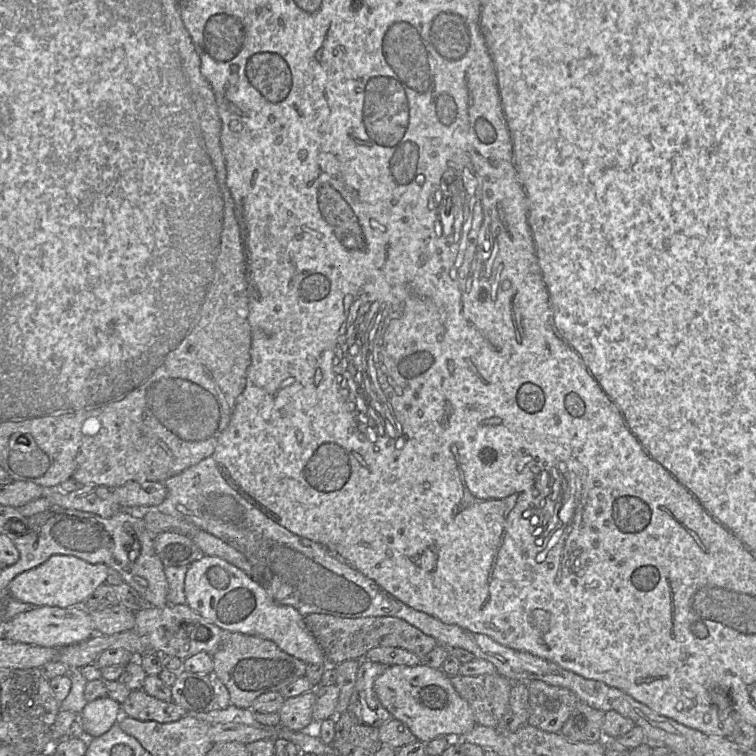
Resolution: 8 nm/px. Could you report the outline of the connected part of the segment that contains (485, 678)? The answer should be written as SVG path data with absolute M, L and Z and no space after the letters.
M499 673L450 677L459 695L469 704L476 725L496 727L506 712L513 682Z

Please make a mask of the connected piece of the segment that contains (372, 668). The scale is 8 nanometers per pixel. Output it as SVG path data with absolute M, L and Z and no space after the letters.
M361 660L348 705L348 710L353 712L360 722L373 728L379 728L393 719L391 713L382 706L373 691L374 681L387 667L380 663Z

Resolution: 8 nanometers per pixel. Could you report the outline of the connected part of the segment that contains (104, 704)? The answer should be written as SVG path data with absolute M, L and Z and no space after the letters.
M110 697L88 702L83 708L79 723L87 739L106 733L122 716L122 705Z

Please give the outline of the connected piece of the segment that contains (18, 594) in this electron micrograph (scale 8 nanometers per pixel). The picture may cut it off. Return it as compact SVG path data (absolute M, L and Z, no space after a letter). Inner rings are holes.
M52 555L43 564L18 574L6 587L7 595L35 607L69 608L83 606L98 586L106 582L108 566L90 564L73 555Z

